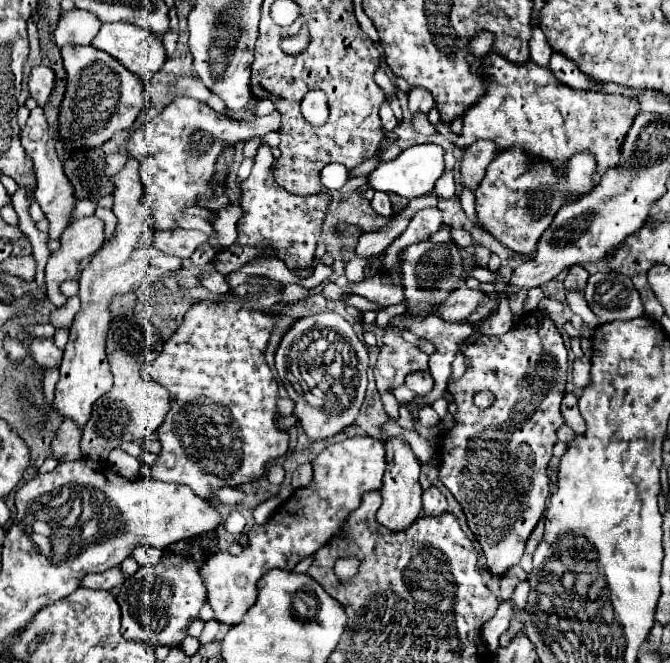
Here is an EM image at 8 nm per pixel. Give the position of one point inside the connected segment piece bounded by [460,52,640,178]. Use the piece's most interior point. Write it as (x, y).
(525, 107)

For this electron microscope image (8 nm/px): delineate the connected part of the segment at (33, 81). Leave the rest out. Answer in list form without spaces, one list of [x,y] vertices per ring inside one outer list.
[[[34,66],[30,70],[28,90],[30,96],[38,102],[38,106],[44,106],[48,102],[52,88],[54,88],[54,72],[48,66]]]

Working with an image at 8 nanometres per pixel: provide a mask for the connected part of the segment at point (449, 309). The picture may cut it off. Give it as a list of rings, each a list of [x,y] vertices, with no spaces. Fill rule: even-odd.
[[[460,286],[450,292],[448,300],[444,300],[438,308],[438,316],[444,322],[460,322],[476,304],[480,304],[480,296],[484,296],[482,290],[470,290],[466,286]]]

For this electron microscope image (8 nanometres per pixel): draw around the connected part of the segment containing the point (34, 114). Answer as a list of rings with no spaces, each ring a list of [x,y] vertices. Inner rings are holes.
[[[34,108],[30,112],[30,118],[28,118],[28,122],[22,130],[20,140],[22,140],[22,146],[28,152],[28,156],[34,160],[34,170],[36,170],[36,176],[38,176],[38,188],[36,188],[34,196],[36,196],[36,202],[40,204],[40,208],[42,208],[46,220],[48,220],[48,236],[58,238],[64,232],[64,228],[70,224],[72,212],[76,208],[76,204],[74,204],[76,198],[74,198],[74,192],[72,192],[68,178],[64,176],[62,162],[60,162],[58,152],[56,152],[56,144],[52,144],[50,128],[48,128],[44,112],[40,108]]]

